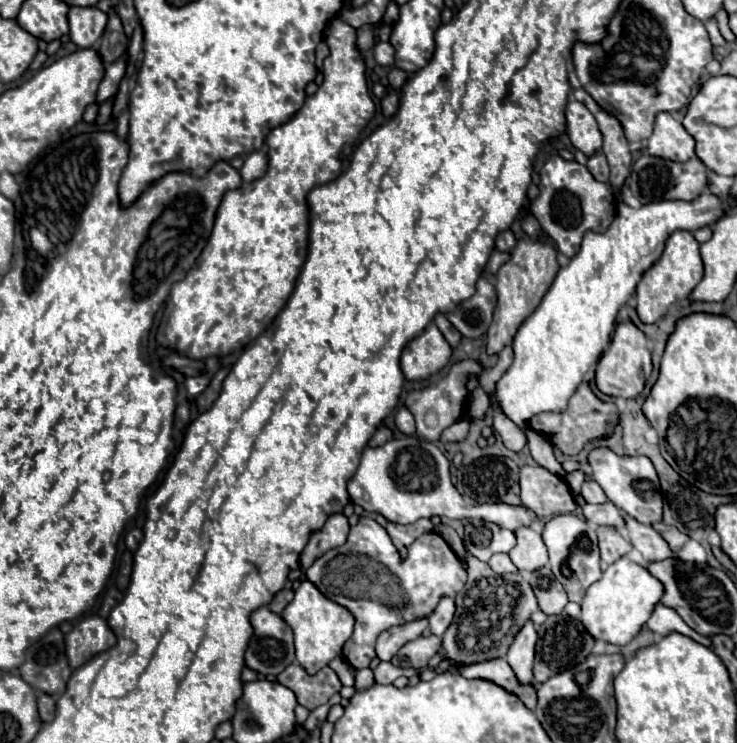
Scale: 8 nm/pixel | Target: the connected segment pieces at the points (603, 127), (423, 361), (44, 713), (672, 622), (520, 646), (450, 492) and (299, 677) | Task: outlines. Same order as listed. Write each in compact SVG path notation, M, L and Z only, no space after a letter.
M583 88L573 90L573 98L583 102L589 108L589 112L595 116L599 130L603 134L603 154L607 156L611 168L611 186L621 188L623 180L631 170L629 142L625 138L625 130L621 122L611 112L607 112L599 102L595 102Z
M431 322L425 332L413 338L401 354L401 370L409 382L427 380L451 360L451 346Z
M39 694L37 698L37 706L39 706L39 716L43 722L51 722L55 716L55 698L51 698L49 694Z
M663 604L655 606L655 610L653 610L649 622L646 623L646 627L651 632L659 634L659 636L667 636L671 632L679 632L679 634L683 634L683 636L687 636L687 638L691 638L691 640L707 646L707 648L713 646L713 642L709 638L705 638L705 636L697 634L695 630L691 630L673 608L667 608Z
M527 622L521 632L515 636L505 660L513 668L517 680L521 684L531 684L533 682L533 658L535 658L535 642L537 642L537 632L531 622Z
M405 436L389 440L383 446L371 448L367 446L355 476L347 484L349 496L355 504L359 504L367 512L379 512L389 522L397 524L413 524L419 518L445 516L445 518L473 518L501 524L503 528L517 530L519 526L531 526L533 512L525 506L509 506L509 504L483 504L469 506L463 502L461 494L451 482L449 460L443 452L427 440L419 440L417 436Z
M297 662L289 664L279 676L277 680L291 688L299 700L301 706L305 706L307 710L313 710L321 704L327 704L327 700L341 690L341 682L337 678L337 674L325 666L321 668L317 674L307 674L305 668Z

